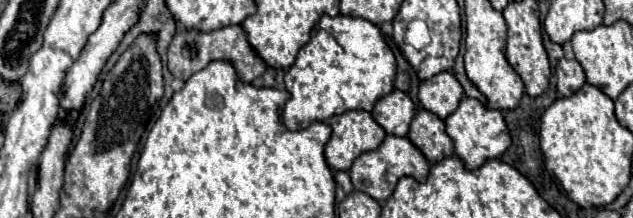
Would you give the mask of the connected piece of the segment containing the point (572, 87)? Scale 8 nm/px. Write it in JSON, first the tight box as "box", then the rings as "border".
{"box":[556,58,586,96],"border":[[[562,58],[556,66],[556,76],[558,76],[558,92],[562,96],[572,96],[586,82],[586,74],[578,60]]]}

